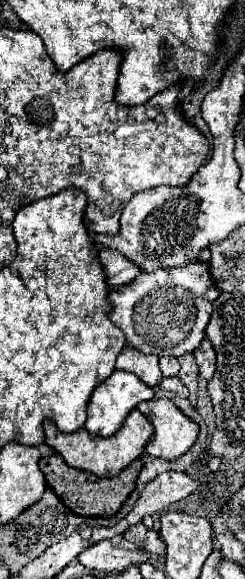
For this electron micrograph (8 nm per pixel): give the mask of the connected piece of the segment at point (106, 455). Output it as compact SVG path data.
M134 409L126 417L122 427L112 437L98 437L88 433L86 429L78 429L74 433L62 433L50 419L44 421L44 431L46 431L46 445L58 451L70 467L90 471L98 477L116 477L124 467L128 467L134 459L138 459L144 453L146 443L152 437L152 425L138 409Z

